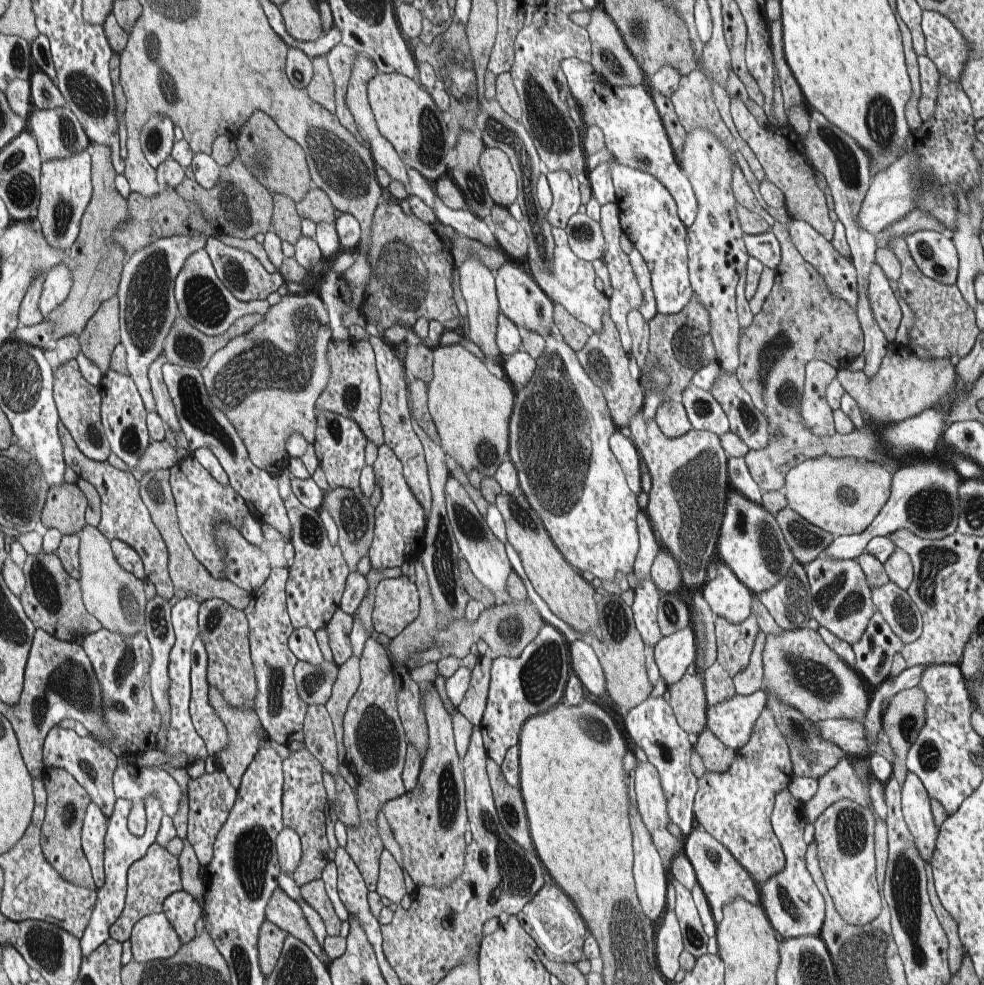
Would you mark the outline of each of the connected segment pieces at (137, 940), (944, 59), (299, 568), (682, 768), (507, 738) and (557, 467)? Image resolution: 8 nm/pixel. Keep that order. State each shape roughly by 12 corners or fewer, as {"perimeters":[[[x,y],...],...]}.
{"perimeters":[[[164,913],[136,922],[130,941],[142,964],[182,945]],[[926,10],[926,55],[960,81],[968,42],[949,18]],[[276,476],[294,562],[286,604],[293,628],[325,626],[349,568],[316,510]],[[664,697],[627,711],[624,728],[659,771],[668,816],[688,838],[694,745]],[[545,624],[522,654],[493,658],[481,724],[501,765],[531,717],[562,702],[564,636]],[[557,331],[509,458],[564,558],[632,572],[640,508],[606,395]]]}

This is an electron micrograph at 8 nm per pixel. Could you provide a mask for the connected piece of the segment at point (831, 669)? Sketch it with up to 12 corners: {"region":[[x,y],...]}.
{"region":[[806,626],[765,639],[762,689],[813,723],[871,687]]}

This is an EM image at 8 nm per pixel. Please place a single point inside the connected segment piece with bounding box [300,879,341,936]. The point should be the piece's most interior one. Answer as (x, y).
(314, 893)

